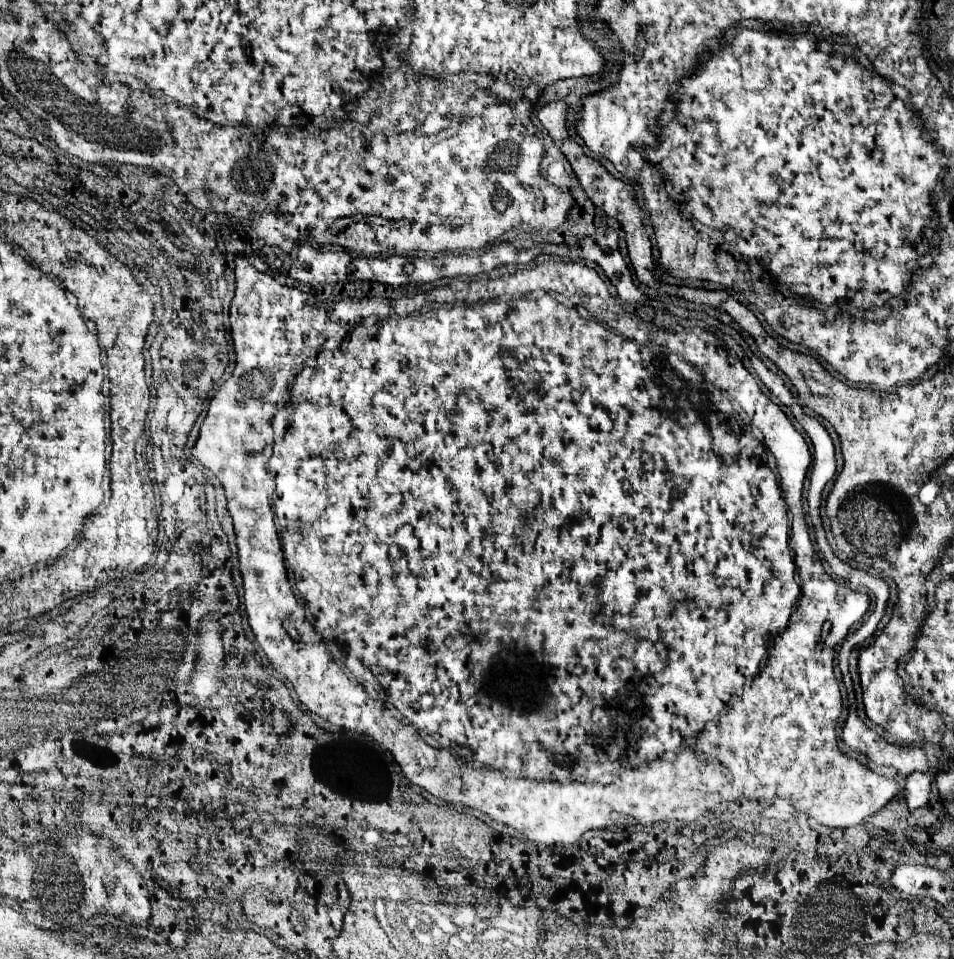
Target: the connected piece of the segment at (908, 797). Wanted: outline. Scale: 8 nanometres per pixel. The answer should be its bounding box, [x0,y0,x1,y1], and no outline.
[904,772,930,810]

